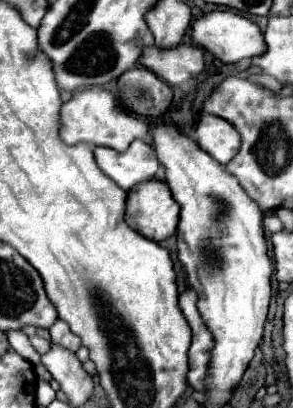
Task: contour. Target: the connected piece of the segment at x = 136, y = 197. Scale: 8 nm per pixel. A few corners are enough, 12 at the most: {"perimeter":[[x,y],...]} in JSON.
{"perimeter":[[164,181],[140,183],[126,217],[146,239],[176,233],[180,205]]}

